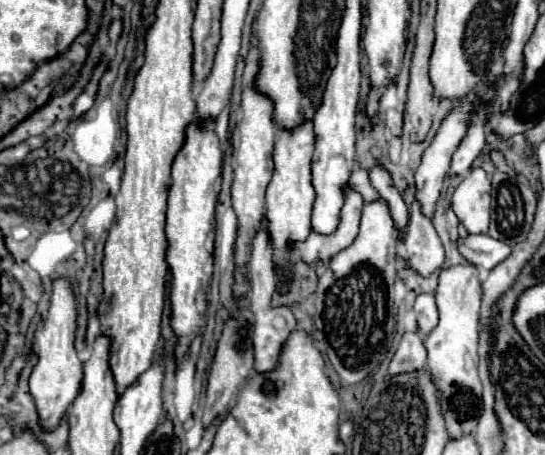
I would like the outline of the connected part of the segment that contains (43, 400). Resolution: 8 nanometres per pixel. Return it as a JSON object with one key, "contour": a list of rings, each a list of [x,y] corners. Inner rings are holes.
{"contour":[[[64,278],[54,280],[54,290],[50,298],[50,310],[42,328],[36,332],[36,354],[38,364],[30,376],[30,394],[36,402],[38,424],[42,430],[54,430],[64,418],[66,410],[80,394],[82,386],[82,362],[74,348],[74,330],[76,330],[76,298],[72,294],[70,282]]]}

